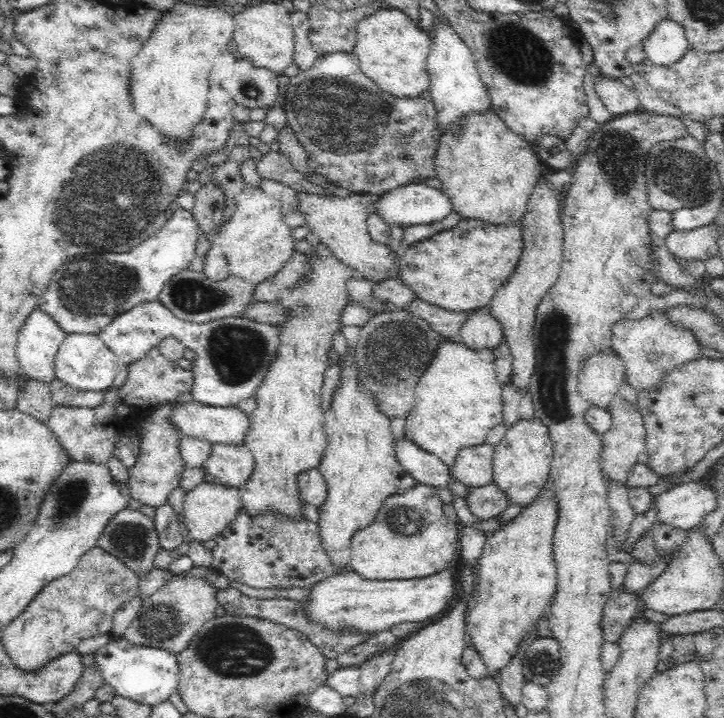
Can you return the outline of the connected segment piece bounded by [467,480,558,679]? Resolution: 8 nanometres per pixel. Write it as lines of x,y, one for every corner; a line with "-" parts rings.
546,480
544,488
535,500
524,505
521,513
506,522
486,539
477,562
478,594
474,608
470,610
467,632
472,638
472,647
477,650
488,670
487,678
494,678
512,656
516,656
522,638
534,628
534,624
546,614
557,589
557,568
552,550
554,528
556,528
558,505
553,499
553,490

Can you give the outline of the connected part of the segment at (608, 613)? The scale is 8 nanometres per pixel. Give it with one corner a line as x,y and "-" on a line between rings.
622,586
611,590
602,616
602,637
604,642
617,643
622,633
634,620
638,612
638,596
624,591

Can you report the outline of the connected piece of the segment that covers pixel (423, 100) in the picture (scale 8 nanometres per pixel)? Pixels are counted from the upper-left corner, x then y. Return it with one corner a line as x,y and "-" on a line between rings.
333,53
319,57
310,68
301,71
285,86
283,109
287,124
307,152
307,163
313,172
353,193
380,195
407,185
414,177
436,177
435,154
440,138
436,109
429,90
418,98
396,98
370,80
359,65
355,53

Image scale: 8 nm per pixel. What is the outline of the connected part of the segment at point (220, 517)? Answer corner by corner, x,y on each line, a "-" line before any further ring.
202,481
198,486
191,488
185,496
183,512
180,520
186,525
192,540
204,542
213,539
228,524
236,520
240,504
240,491
230,485
207,483

